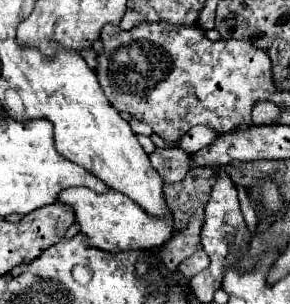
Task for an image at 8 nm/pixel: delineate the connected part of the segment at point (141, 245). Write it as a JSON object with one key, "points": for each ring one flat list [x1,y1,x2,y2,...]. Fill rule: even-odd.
{"points":[[69,187,63,193,59,193,57,201,73,207,81,233,87,235,89,245,93,245,97,249,105,249,109,253,131,251,131,249,153,251,153,249,159,249,163,243,167,243,175,233,175,223,173,223,171,215,151,217,133,199,129,199,123,193,117,193,113,189,109,193,99,195,87,187]]}

